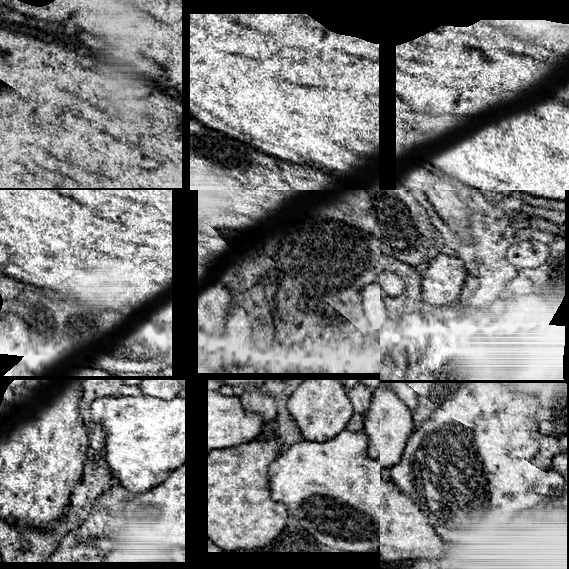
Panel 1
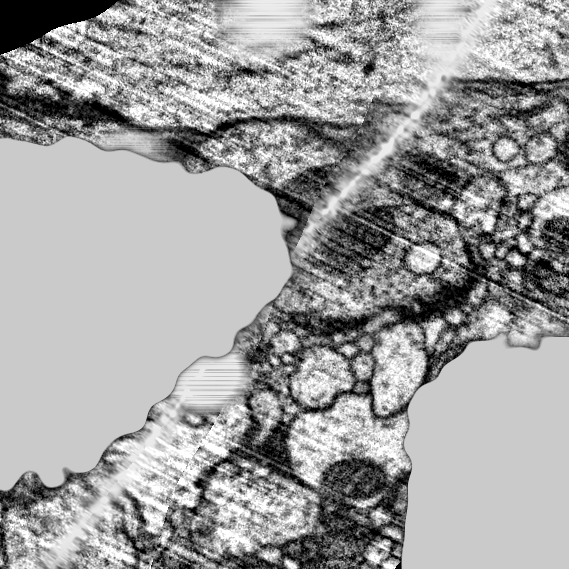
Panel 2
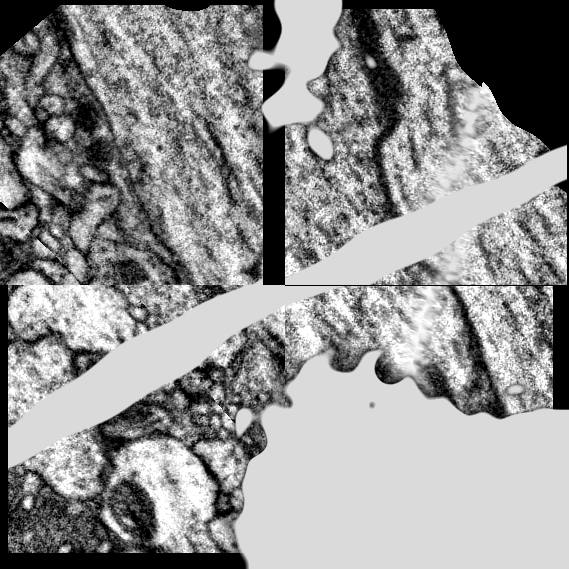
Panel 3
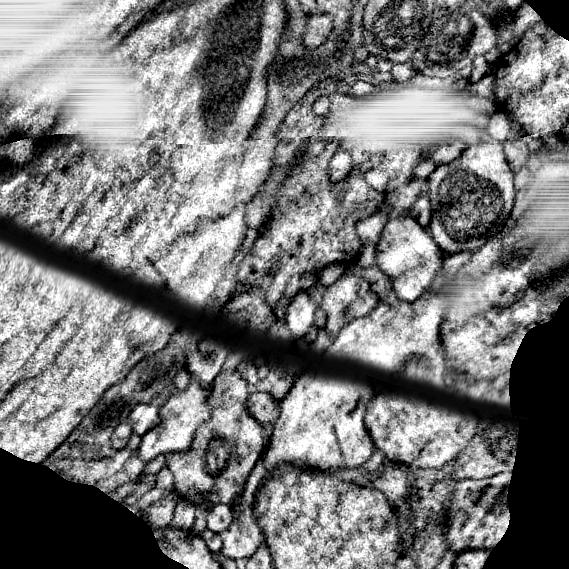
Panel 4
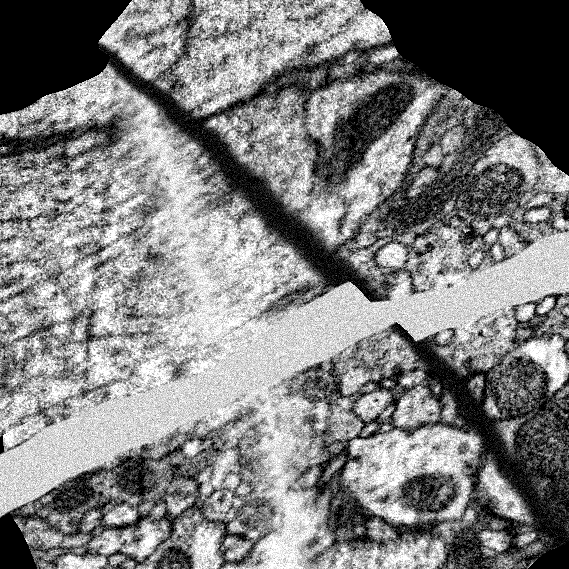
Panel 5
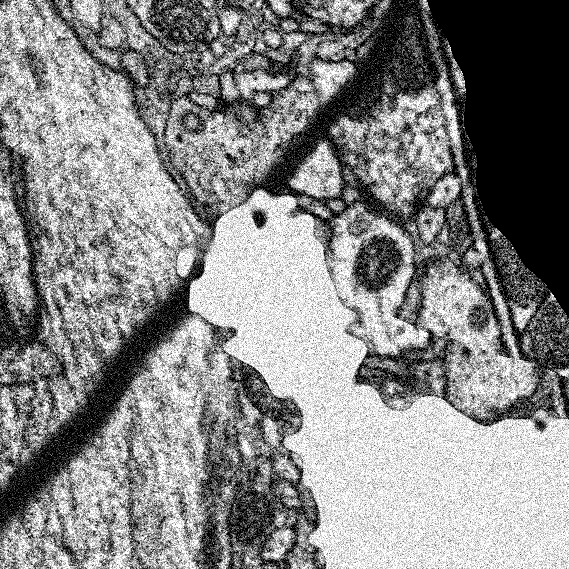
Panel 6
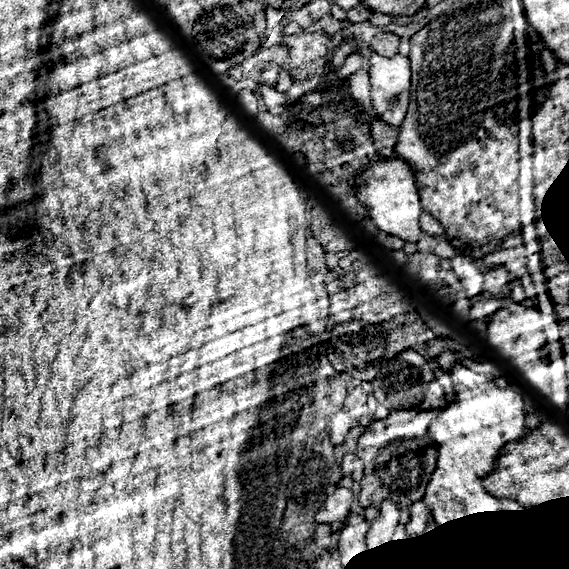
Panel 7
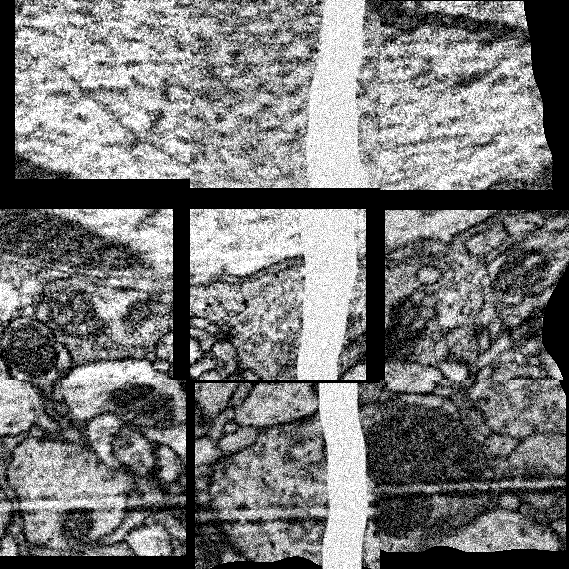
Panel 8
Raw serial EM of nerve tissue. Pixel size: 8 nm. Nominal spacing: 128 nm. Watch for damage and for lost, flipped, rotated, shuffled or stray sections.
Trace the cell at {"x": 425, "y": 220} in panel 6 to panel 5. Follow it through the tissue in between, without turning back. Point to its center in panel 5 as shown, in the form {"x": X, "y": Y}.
{"x": 501, "y": 541}

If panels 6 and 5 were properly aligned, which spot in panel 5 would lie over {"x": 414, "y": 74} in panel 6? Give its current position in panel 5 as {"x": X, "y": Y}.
{"x": 565, "y": 507}

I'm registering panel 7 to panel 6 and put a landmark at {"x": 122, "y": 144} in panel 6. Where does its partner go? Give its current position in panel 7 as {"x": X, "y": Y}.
{"x": 189, "y": 115}

